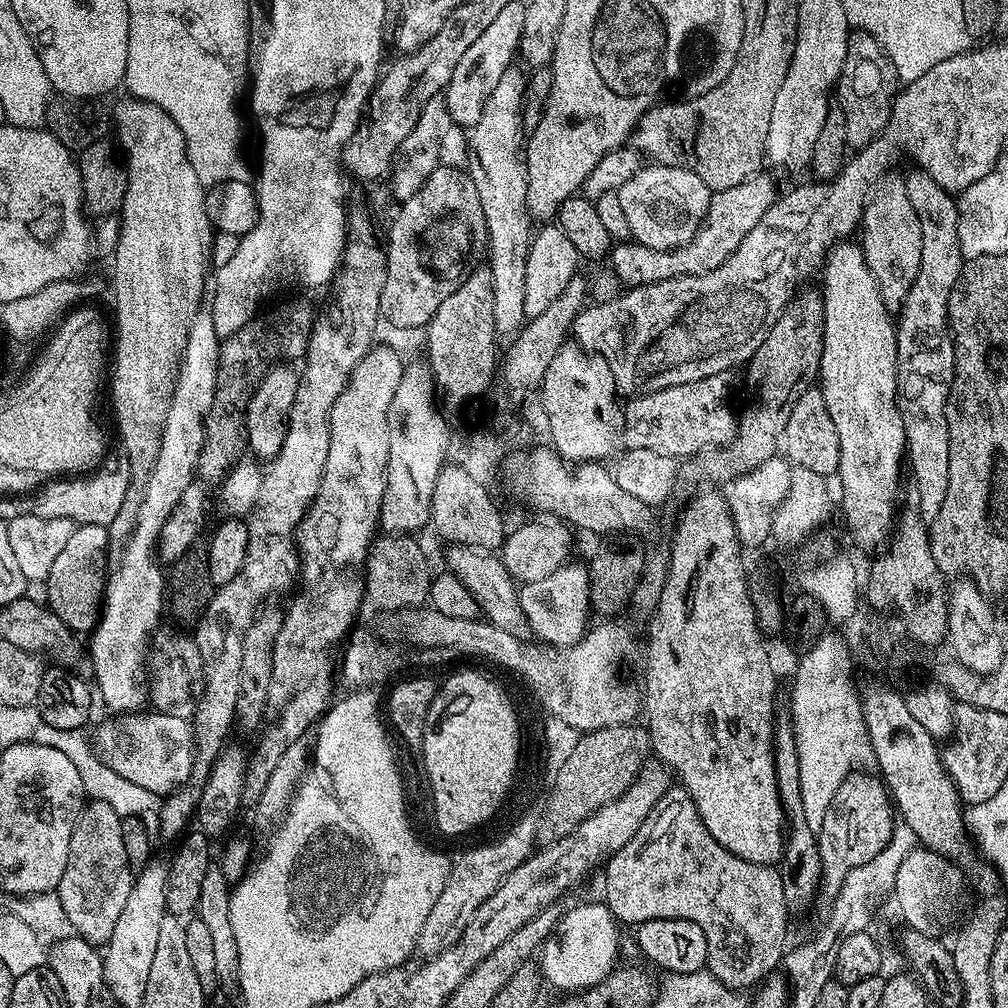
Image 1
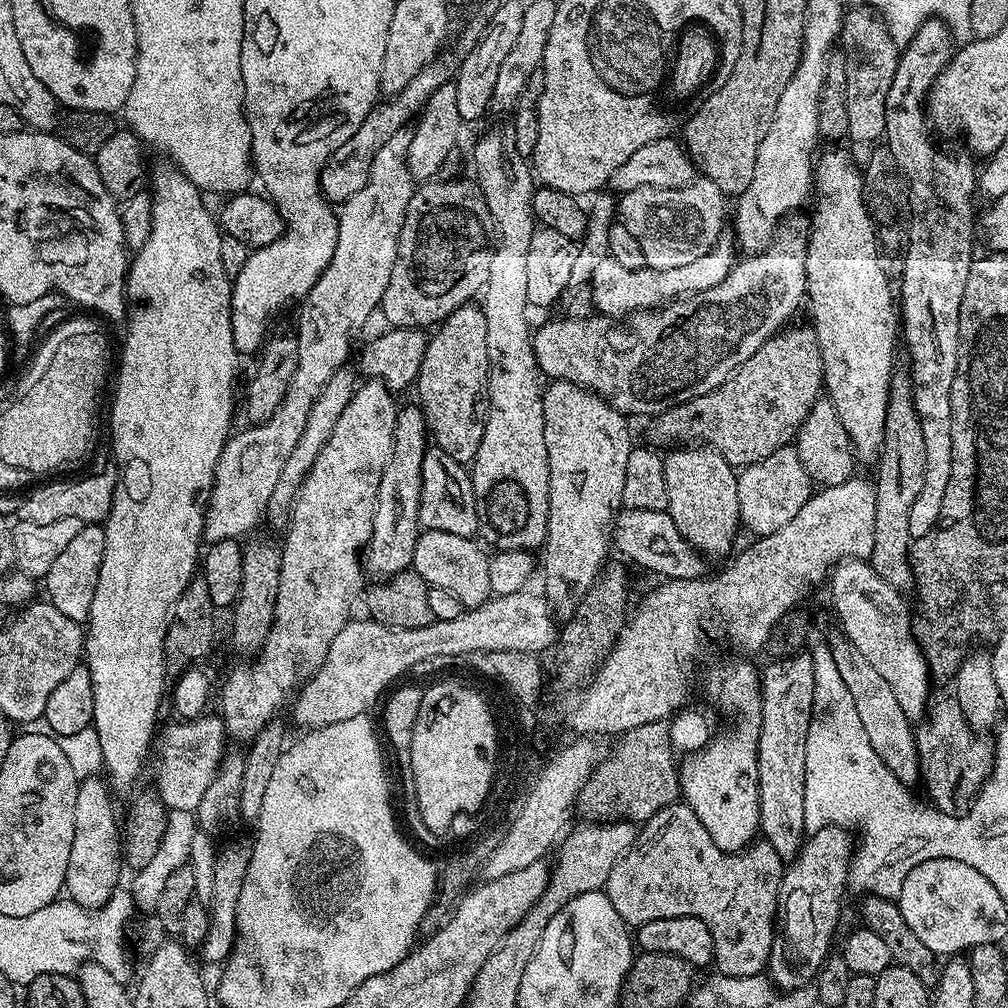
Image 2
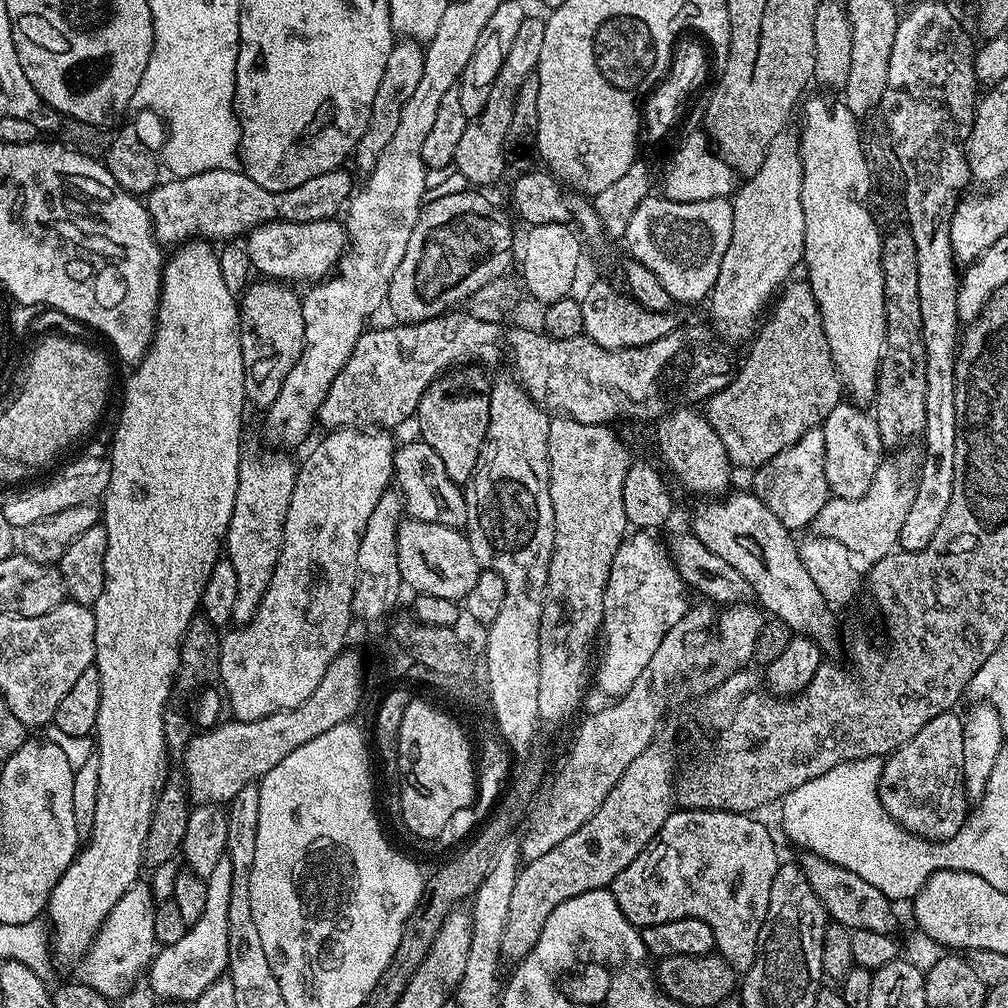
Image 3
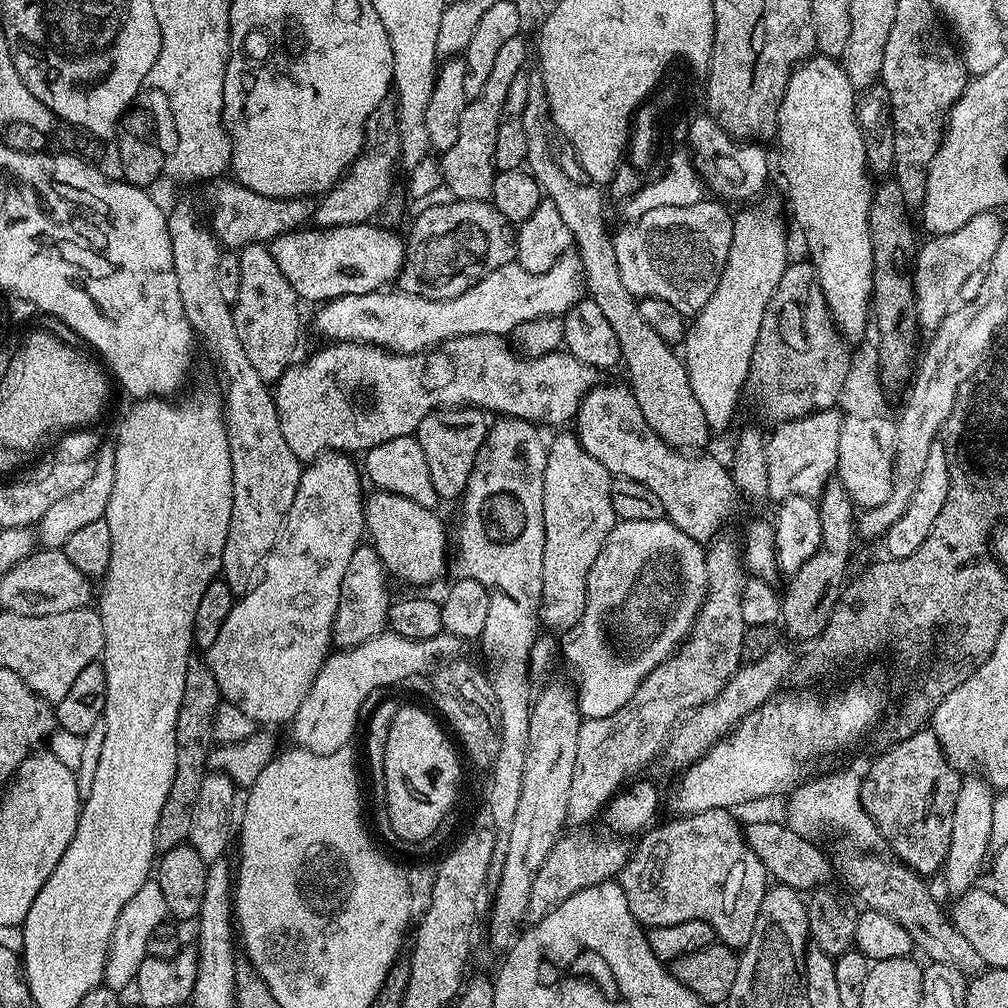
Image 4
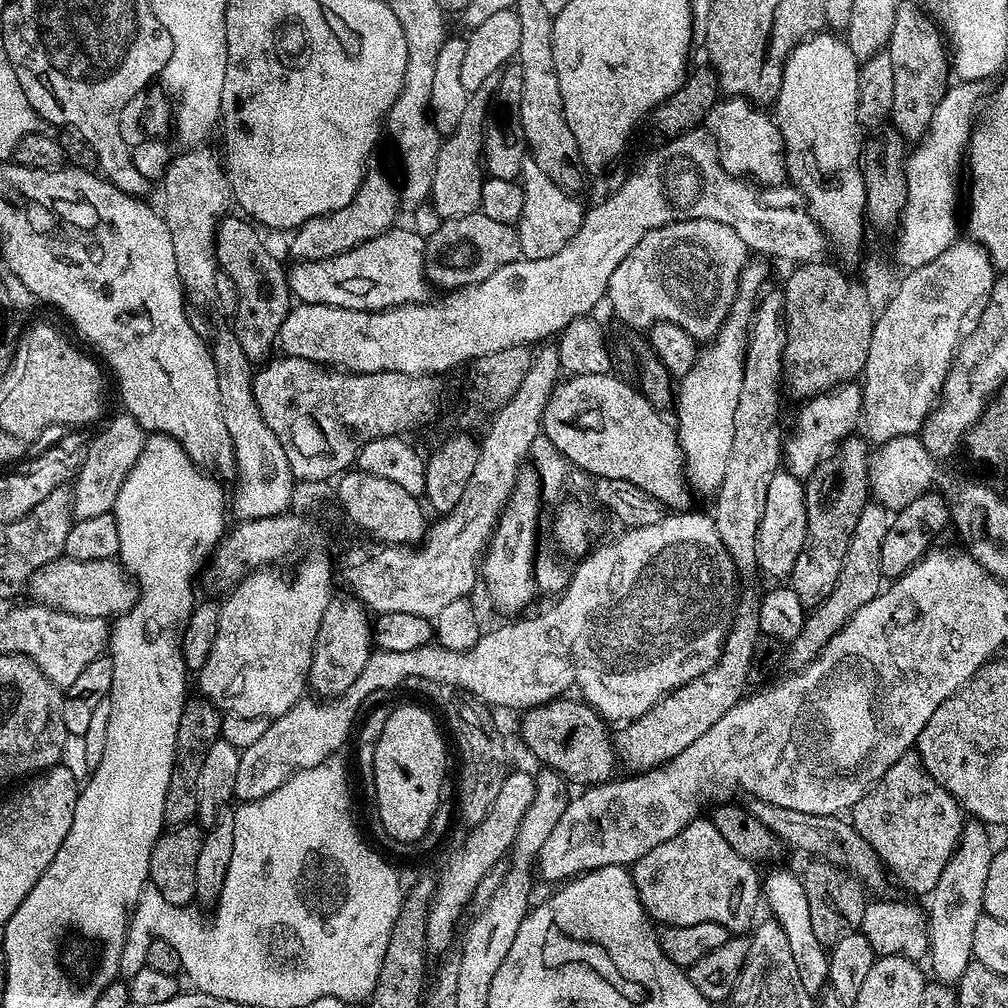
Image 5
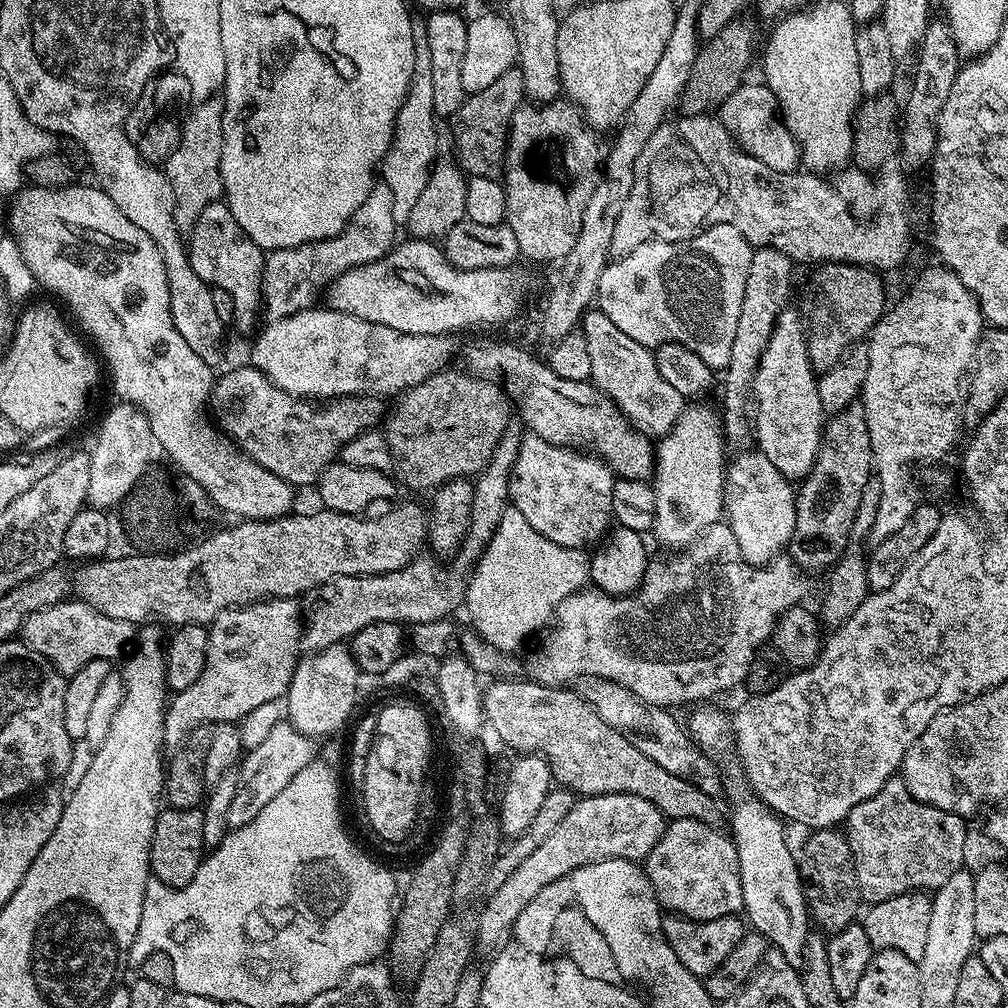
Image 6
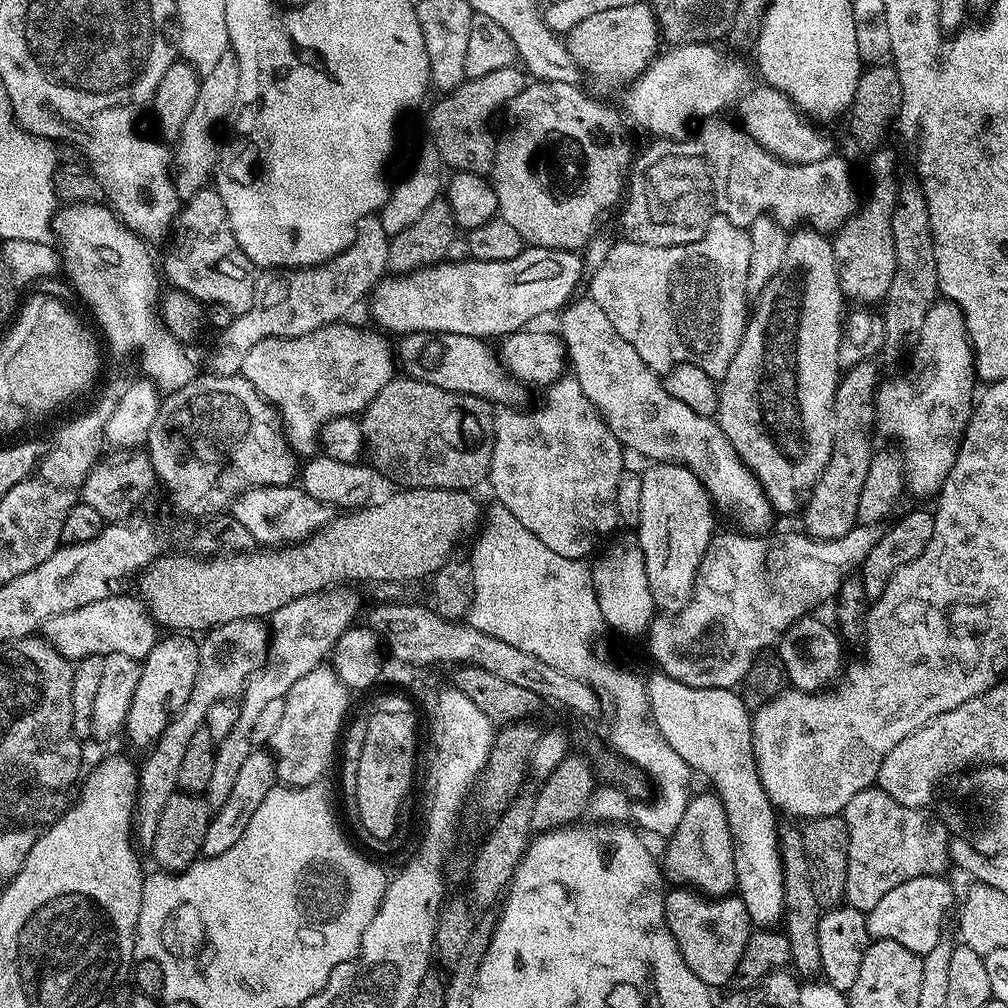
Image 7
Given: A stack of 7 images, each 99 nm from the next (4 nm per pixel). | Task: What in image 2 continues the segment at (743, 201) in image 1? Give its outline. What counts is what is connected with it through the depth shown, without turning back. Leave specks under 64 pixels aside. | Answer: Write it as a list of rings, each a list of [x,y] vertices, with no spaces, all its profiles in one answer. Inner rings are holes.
[[[721,235],[709,252],[702,254],[702,258],[694,258],[687,266],[678,266],[670,270],[649,268],[626,270],[626,266],[616,262],[612,256],[606,257],[604,262],[595,268],[592,285],[592,306],[599,315],[613,318],[627,318],[637,312],[656,310],[661,306],[686,296],[693,296],[695,292],[710,290],[730,274],[730,270],[737,263],[738,248],[733,237]]]

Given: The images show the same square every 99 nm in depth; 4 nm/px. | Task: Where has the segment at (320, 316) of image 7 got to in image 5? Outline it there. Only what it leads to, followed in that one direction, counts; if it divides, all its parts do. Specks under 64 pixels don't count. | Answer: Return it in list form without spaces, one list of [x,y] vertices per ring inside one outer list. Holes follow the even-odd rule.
[[[369,170],[364,174],[364,181],[354,198],[342,210],[327,212],[324,216],[315,216],[295,229],[288,252],[293,261],[325,260],[338,254],[357,248],[362,242],[378,238],[383,232],[397,223],[396,215],[401,215],[400,190],[397,181],[391,180],[384,172]]]

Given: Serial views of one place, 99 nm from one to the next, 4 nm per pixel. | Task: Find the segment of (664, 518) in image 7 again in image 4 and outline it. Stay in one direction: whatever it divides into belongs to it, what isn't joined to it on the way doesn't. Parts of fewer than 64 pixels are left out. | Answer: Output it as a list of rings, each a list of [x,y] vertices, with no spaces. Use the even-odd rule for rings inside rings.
[[[748,206],[745,212],[736,212],[732,221],[732,237],[730,238],[730,254],[726,258],[726,266],[720,275],[720,281],[716,287],[716,293],[710,298],[710,302],[702,309],[695,313],[693,322],[685,331],[682,341],[682,359],[684,361],[684,369],[688,371],[688,381],[690,382],[690,390],[694,390],[694,398],[698,398],[698,406],[702,406],[702,414],[706,414],[706,422],[709,429],[713,433],[720,432],[732,420],[732,415],[736,412],[736,403],[740,400],[740,391],[745,391],[748,384],[748,371],[750,370],[750,362],[754,354],[754,346],[758,342],[758,330],[762,330],[762,318],[766,314],[766,306],[770,302],[770,298],[774,294],[774,290],[778,290],[778,282],[782,282],[782,274],[788,268],[790,257],[788,257],[788,236],[784,233],[784,224],[776,217],[776,212],[772,208],[752,208],[756,206]]]

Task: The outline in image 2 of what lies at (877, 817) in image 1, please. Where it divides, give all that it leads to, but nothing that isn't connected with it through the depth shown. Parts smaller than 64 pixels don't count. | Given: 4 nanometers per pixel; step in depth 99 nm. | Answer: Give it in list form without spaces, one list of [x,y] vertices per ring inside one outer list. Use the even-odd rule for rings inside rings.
[[[818,829],[805,839],[799,854],[785,867],[780,880],[782,927],[766,969],[773,985],[780,990],[795,990],[811,985],[830,955],[828,947],[840,924],[840,903],[849,887],[854,851],[853,837],[845,829]]]

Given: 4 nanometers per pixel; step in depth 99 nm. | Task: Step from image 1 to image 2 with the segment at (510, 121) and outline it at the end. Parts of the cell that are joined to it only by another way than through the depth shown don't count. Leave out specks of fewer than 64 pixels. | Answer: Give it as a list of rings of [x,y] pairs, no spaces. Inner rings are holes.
[[[511,131],[488,132],[472,148],[472,164],[476,167],[475,183],[486,198],[488,213],[492,216],[494,247],[490,258],[490,278],[484,284],[482,307],[486,318],[486,354],[488,355],[488,417],[482,446],[470,465],[472,489],[475,494],[476,513],[479,518],[479,535],[497,551],[534,550],[541,547],[548,531],[549,478],[544,437],[542,402],[544,388],[542,373],[536,367],[532,349],[528,312],[530,305],[526,294],[526,261],[530,238],[537,230],[532,214],[534,172],[529,161],[518,154]]]

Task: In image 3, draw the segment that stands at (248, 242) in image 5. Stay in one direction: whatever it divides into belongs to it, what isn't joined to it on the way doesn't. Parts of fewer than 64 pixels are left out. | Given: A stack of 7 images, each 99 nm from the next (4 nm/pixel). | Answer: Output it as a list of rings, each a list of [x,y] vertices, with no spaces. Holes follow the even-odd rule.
[[[260,278],[249,283],[238,300],[240,306],[240,345],[242,346],[242,366],[244,367],[244,398],[251,407],[253,404],[254,407],[260,408],[260,410],[267,410],[274,402],[274,398],[278,398],[278,390],[282,390],[282,382],[286,382],[286,374],[290,374],[290,370],[294,370],[294,362],[298,362],[298,358],[304,349],[306,322],[302,322],[302,296],[299,291],[296,293],[292,288],[295,287],[284,282],[277,282],[271,278]]]

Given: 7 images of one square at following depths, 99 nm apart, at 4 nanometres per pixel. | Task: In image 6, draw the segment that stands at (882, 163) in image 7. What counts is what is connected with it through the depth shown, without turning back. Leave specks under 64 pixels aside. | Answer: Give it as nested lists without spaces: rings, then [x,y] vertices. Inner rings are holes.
[[[821,264],[815,269],[816,272],[812,276],[812,284],[816,289],[812,292],[812,309],[809,310],[808,316],[806,312],[806,331],[808,334],[808,353],[812,356],[812,366],[817,373],[828,372],[838,363],[840,357],[848,351],[854,344],[859,344],[871,333],[872,327],[880,321],[881,316],[886,311],[886,303],[884,304],[884,284],[880,281],[881,273],[871,268],[862,268],[859,264]]]

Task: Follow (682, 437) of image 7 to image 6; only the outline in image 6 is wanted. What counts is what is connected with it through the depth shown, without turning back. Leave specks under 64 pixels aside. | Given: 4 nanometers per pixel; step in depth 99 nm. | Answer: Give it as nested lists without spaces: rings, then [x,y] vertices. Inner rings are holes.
[[[598,308],[584,314],[580,330],[584,333],[590,357],[591,383],[619,406],[633,428],[650,438],[659,438],[668,433],[683,412],[686,398],[659,373],[655,353],[627,337]],[[758,450],[751,451],[738,455],[733,461],[731,459],[725,467],[724,512],[728,529],[738,542],[738,550],[742,550],[742,558],[746,558],[748,564],[767,566],[792,543],[796,525],[796,492],[793,483],[764,454]]]

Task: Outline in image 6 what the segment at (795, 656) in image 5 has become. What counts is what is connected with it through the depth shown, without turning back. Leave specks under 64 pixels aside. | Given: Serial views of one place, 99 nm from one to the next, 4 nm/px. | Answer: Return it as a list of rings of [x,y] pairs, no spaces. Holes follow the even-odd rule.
[[[870,478],[866,482],[866,486],[862,486],[862,498],[858,502],[858,514],[854,514],[854,526],[852,527],[852,539],[848,541],[848,546],[840,556],[840,559],[832,565],[828,576],[828,589],[824,592],[824,601],[818,607],[818,619],[825,629],[835,630],[841,628],[846,622],[846,618],[850,618],[850,614],[854,614],[854,610],[858,610],[858,606],[862,606],[862,602],[870,595],[870,589],[866,582],[866,559],[865,549],[860,549],[858,540],[862,542],[868,540],[868,532],[874,526],[874,518],[876,511],[880,505],[882,498],[882,486],[879,480]]]

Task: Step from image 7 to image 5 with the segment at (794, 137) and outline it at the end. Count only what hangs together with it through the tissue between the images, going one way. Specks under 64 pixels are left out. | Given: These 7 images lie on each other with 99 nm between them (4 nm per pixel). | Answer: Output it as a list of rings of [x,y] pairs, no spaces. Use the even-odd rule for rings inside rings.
[[[724,96],[716,101],[716,105],[706,114],[703,127],[707,128],[718,146],[718,158],[722,166],[731,176],[743,176],[765,188],[773,188],[788,180],[788,171],[784,161],[784,143],[775,119],[768,116],[763,107],[757,106],[744,96]]]

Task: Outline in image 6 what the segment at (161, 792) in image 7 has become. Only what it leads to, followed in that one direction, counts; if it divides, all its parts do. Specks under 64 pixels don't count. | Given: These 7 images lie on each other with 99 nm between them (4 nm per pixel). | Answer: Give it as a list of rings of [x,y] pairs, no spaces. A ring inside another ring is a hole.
[[[269,598],[216,616],[208,628],[206,666],[198,682],[167,701],[165,749],[179,748],[195,728],[239,722],[250,710],[287,697],[302,648],[302,608],[296,604],[292,598]]]

